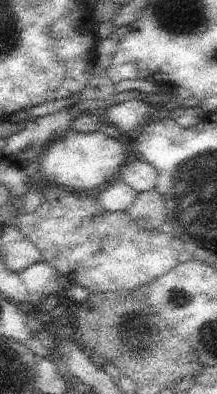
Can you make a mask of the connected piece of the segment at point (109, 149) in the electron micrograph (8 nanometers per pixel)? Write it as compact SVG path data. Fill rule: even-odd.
M69 127L67 134L50 144L39 160L41 171L49 180L47 185L86 193L115 179L127 161L123 154L123 146L106 133L99 130L93 133L81 133Z

